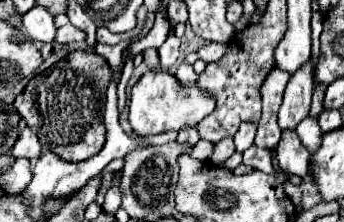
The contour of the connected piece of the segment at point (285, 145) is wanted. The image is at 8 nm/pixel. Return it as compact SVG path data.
M282 130L282 140L276 146L276 160L284 172L296 174L300 178L308 174L310 152L306 152L306 146L298 134L294 134L294 130Z

